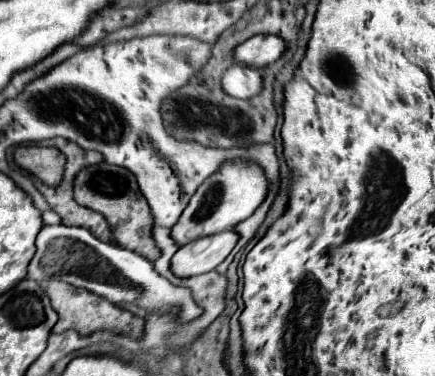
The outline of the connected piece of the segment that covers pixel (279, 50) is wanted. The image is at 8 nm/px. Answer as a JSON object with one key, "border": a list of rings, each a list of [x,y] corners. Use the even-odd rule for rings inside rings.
{"border":[[[253,36],[235,48],[235,60],[251,68],[265,68],[279,60],[285,52],[285,42],[277,36]]]}

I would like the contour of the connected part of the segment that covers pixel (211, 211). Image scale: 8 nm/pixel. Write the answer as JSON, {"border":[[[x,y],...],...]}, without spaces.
{"border":[[[227,162],[217,174],[213,174],[209,180],[203,182],[203,186],[199,186],[189,206],[173,226],[171,236],[179,246],[185,246],[203,236],[231,230],[257,210],[257,206],[265,200],[265,194],[267,178],[263,176],[263,170],[259,166],[249,166],[247,162]]]}

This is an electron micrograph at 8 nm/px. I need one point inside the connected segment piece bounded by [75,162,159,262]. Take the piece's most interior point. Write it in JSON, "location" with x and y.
{"location":[112,191]}

